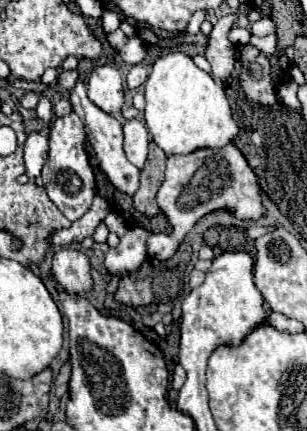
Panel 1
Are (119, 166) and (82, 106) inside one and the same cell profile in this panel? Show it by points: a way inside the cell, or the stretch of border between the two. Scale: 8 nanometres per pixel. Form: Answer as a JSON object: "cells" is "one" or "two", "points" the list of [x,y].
{"cells":"one","points":[[98,135]]}

